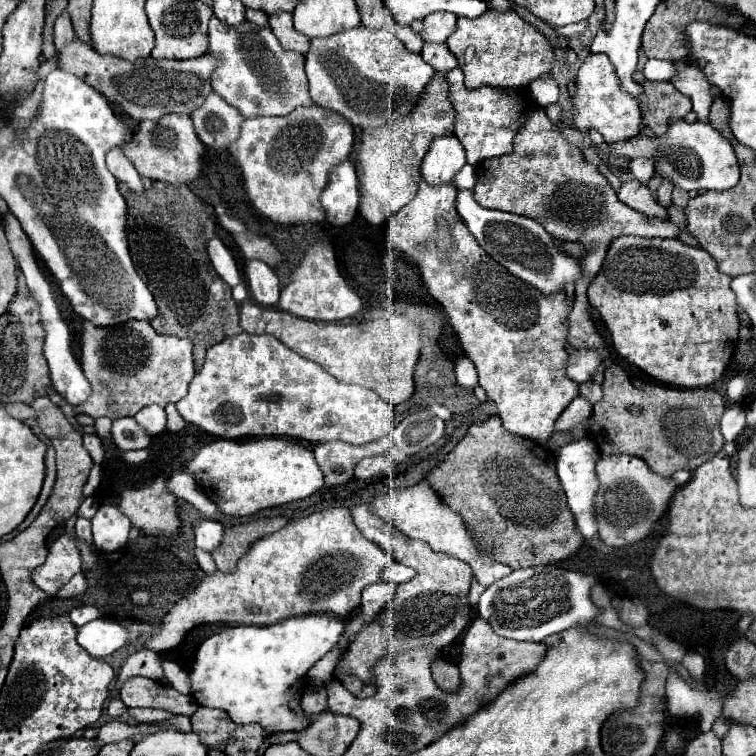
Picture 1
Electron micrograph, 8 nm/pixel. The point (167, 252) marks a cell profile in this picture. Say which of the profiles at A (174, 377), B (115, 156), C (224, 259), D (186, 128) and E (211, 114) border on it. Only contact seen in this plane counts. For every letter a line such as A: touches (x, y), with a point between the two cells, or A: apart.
A: touches (177, 336)
B: touches (131, 189)
C: touches (209, 257)
D: touches (171, 183)
E: apart

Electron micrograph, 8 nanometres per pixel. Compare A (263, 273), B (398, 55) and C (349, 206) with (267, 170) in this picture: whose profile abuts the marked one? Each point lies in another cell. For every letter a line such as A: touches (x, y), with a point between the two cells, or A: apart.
A: apart
B: touches (336, 113)
C: touches (326, 186)

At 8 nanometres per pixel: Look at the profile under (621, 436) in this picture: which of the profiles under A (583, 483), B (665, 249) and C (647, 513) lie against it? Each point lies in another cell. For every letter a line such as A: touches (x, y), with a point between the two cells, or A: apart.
A: touches (592, 441)
B: touches (683, 387)
C: touches (638, 457)

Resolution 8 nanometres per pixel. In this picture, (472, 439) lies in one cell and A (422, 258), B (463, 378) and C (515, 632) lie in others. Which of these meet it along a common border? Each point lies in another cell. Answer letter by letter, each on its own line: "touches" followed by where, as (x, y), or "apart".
A: touches (516, 434)
B: apart
C: touches (534, 565)

